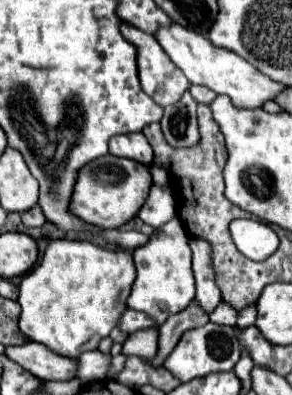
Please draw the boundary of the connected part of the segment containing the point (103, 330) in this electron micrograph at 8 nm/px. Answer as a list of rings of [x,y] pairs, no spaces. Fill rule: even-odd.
[[[54,240],[36,270],[22,276],[18,294],[22,306],[20,332],[66,358],[96,350],[98,342],[110,334],[126,310],[134,280],[136,268],[130,252],[110,252],[82,240]]]

